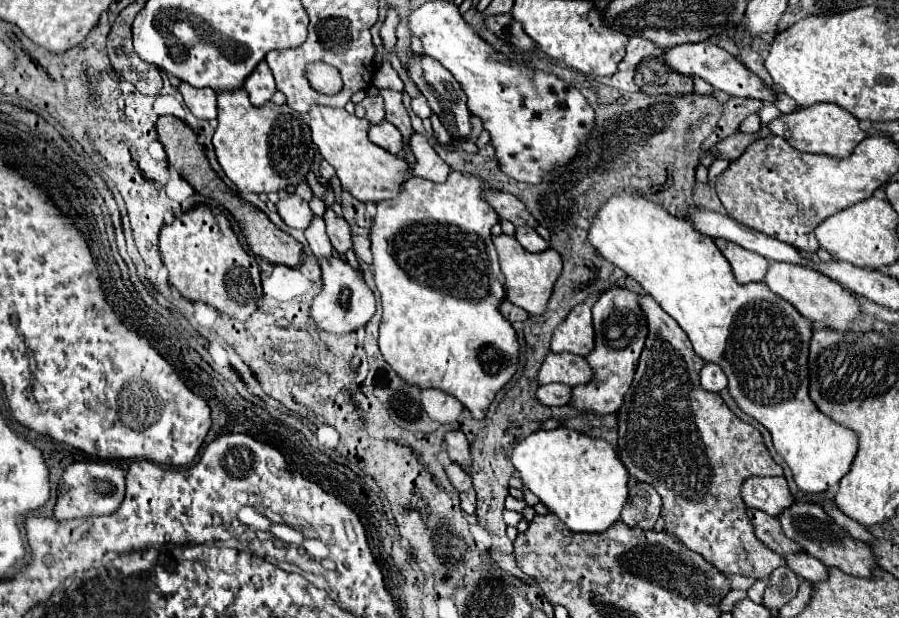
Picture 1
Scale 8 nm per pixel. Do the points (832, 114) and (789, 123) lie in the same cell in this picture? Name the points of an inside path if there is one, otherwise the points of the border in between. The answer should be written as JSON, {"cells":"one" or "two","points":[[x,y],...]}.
{"cells":"one","points":[[832,109]]}

